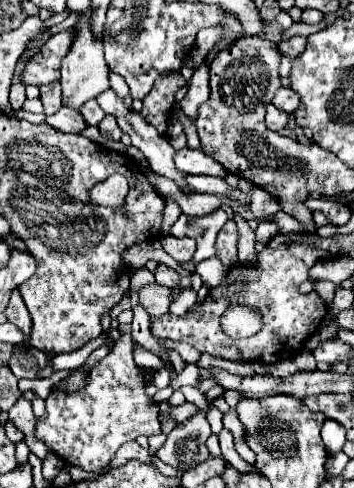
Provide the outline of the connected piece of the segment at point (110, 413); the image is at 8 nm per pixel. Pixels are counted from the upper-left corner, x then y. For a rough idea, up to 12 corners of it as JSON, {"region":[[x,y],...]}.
{"region":[[131,325],[77,393],[53,391],[37,437],[85,471],[161,433]]}

